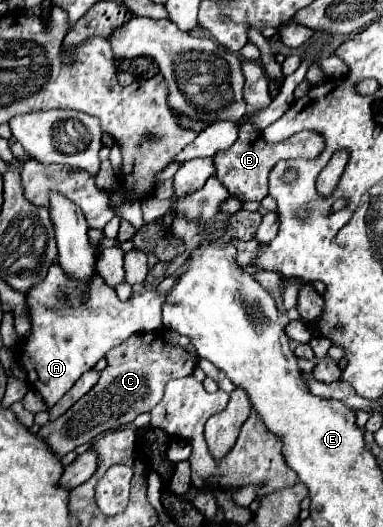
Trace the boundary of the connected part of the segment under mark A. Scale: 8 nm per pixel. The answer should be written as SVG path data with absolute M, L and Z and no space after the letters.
M52 264L44 282L26 294L32 334L22 342L18 360L28 372L28 384L38 390L52 408L84 372L92 370L94 364L106 356L108 350L136 332L162 328L162 304L166 302L166 296L168 292L148 290L142 296L132 296L122 302L114 288L104 284L96 274L90 280L88 302L82 302L82 286L76 280L70 280L58 264Z

